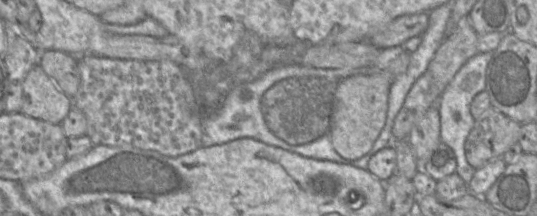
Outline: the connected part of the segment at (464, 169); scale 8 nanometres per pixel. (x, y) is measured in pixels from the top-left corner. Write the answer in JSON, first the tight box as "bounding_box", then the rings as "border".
{"bounding_box":[437,52,493,185],"border":[[[493,52],[477,53],[471,57],[456,73],[452,81],[441,94],[437,107],[440,112],[440,139],[455,153],[457,159],[456,173],[468,185],[475,170],[467,161],[465,155],[465,142],[474,127],[475,119],[470,112],[473,98],[486,88],[486,72],[492,59]]]}

